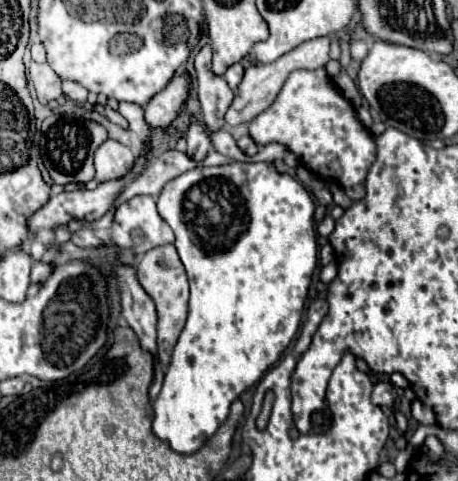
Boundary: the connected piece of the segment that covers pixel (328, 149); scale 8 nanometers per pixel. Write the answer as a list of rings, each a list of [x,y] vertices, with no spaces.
[[[324,68],[292,72],[288,76],[288,80],[284,82],[274,104],[268,110],[264,110],[262,114],[258,114],[250,122],[248,128],[250,128],[250,136],[254,138],[254,142],[258,146],[266,146],[270,142],[280,142],[280,144],[288,146],[310,172],[316,172],[322,178],[340,180],[340,186],[352,200],[364,198],[364,178],[366,178],[368,166],[372,166],[372,162],[376,160],[376,142],[374,142],[374,136],[370,134],[370,130],[366,130],[358,122],[352,104],[340,94],[338,88],[334,90],[334,84],[328,78]]]

